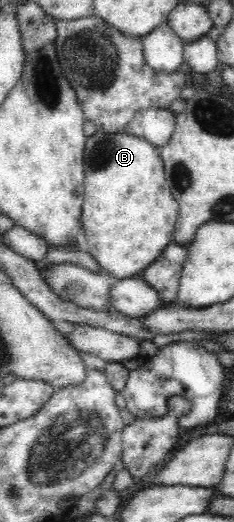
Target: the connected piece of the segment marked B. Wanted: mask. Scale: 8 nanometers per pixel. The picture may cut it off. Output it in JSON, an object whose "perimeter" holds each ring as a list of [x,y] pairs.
{"perimeter":[[[97,131],[84,143],[84,197],[81,208],[81,222],[84,239],[89,252],[99,263],[104,273],[111,273],[116,279],[134,277],[146,269],[172,241],[174,225],[178,219],[178,203],[170,195],[165,181],[165,165],[158,148],[146,139],[127,133]]]}

